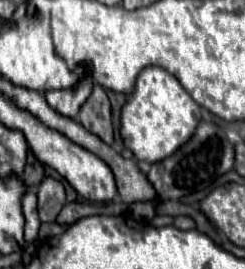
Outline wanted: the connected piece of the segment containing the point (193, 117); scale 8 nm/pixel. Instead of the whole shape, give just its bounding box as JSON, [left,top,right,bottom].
[120,66,200,164]

